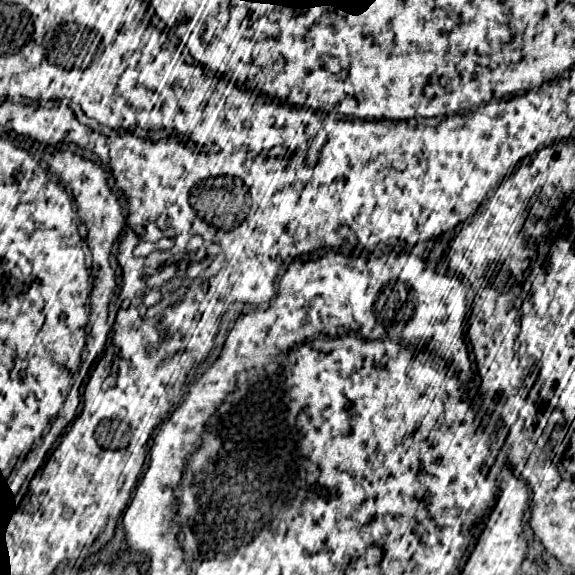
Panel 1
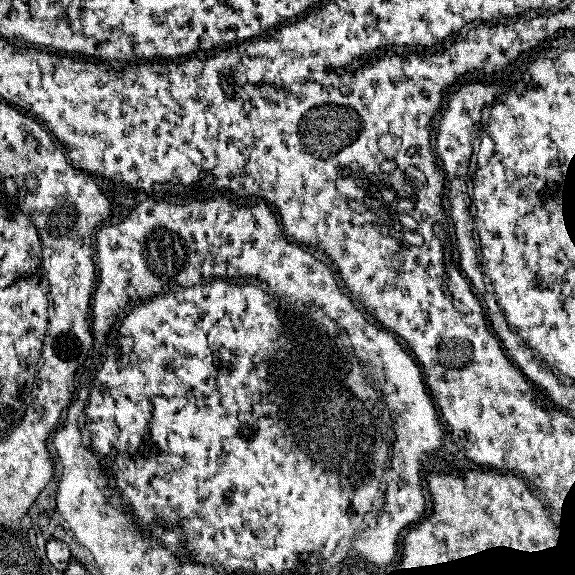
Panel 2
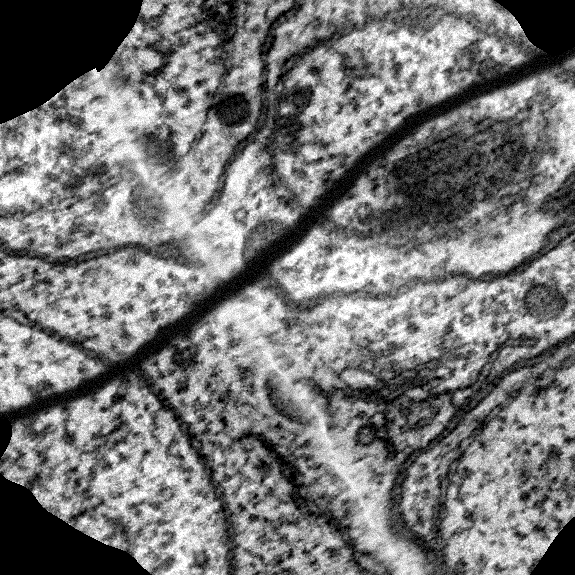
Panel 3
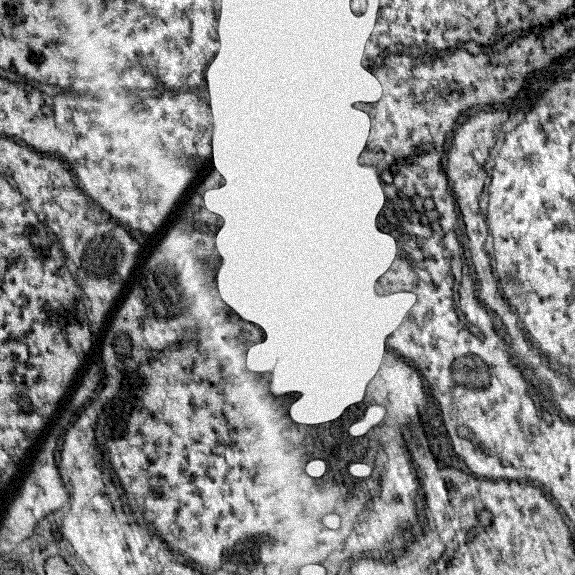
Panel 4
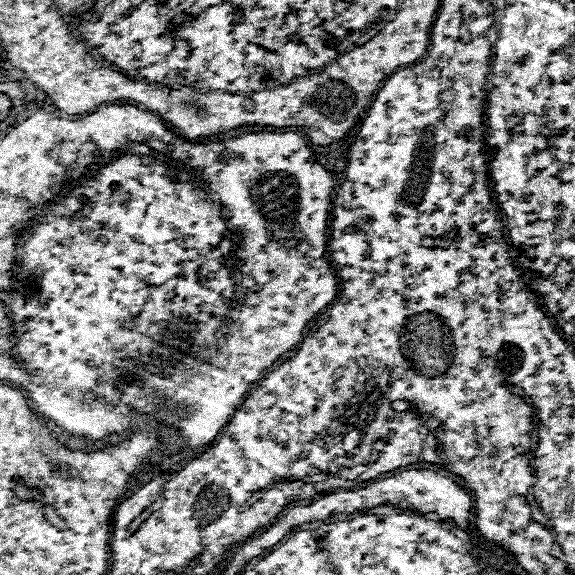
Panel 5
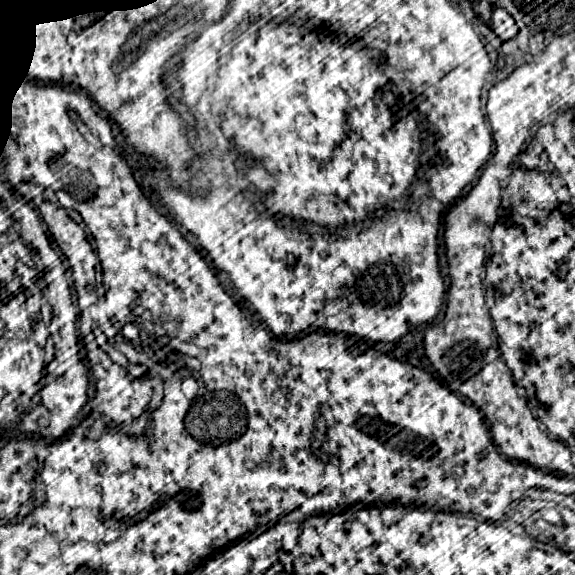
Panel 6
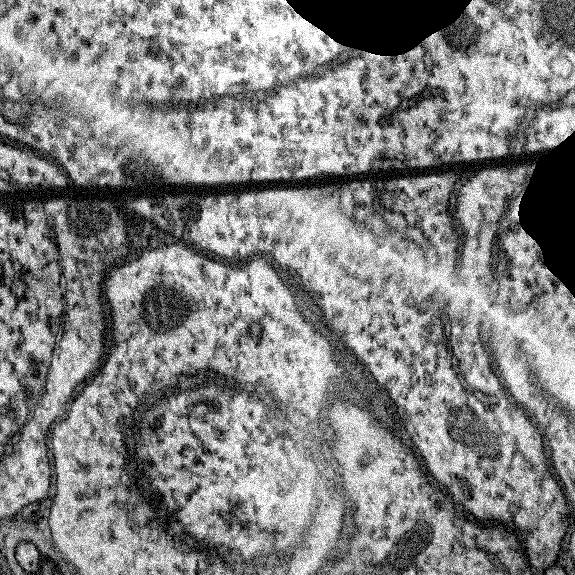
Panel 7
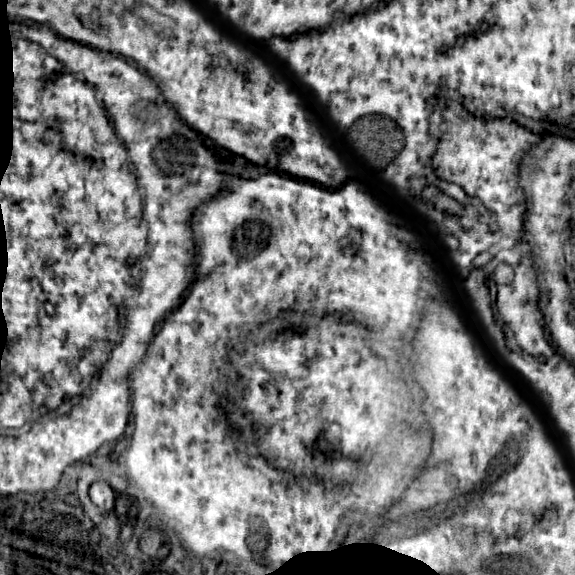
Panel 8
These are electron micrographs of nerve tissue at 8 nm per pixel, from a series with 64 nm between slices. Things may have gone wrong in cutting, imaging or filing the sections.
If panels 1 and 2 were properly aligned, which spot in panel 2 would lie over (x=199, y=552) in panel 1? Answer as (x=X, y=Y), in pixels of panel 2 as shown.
(x=378, y=479)

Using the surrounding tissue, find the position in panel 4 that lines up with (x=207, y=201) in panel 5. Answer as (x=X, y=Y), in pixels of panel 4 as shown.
(x=168, y=367)

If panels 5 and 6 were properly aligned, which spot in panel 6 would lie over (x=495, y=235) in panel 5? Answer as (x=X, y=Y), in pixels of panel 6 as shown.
(x=314, y=500)

